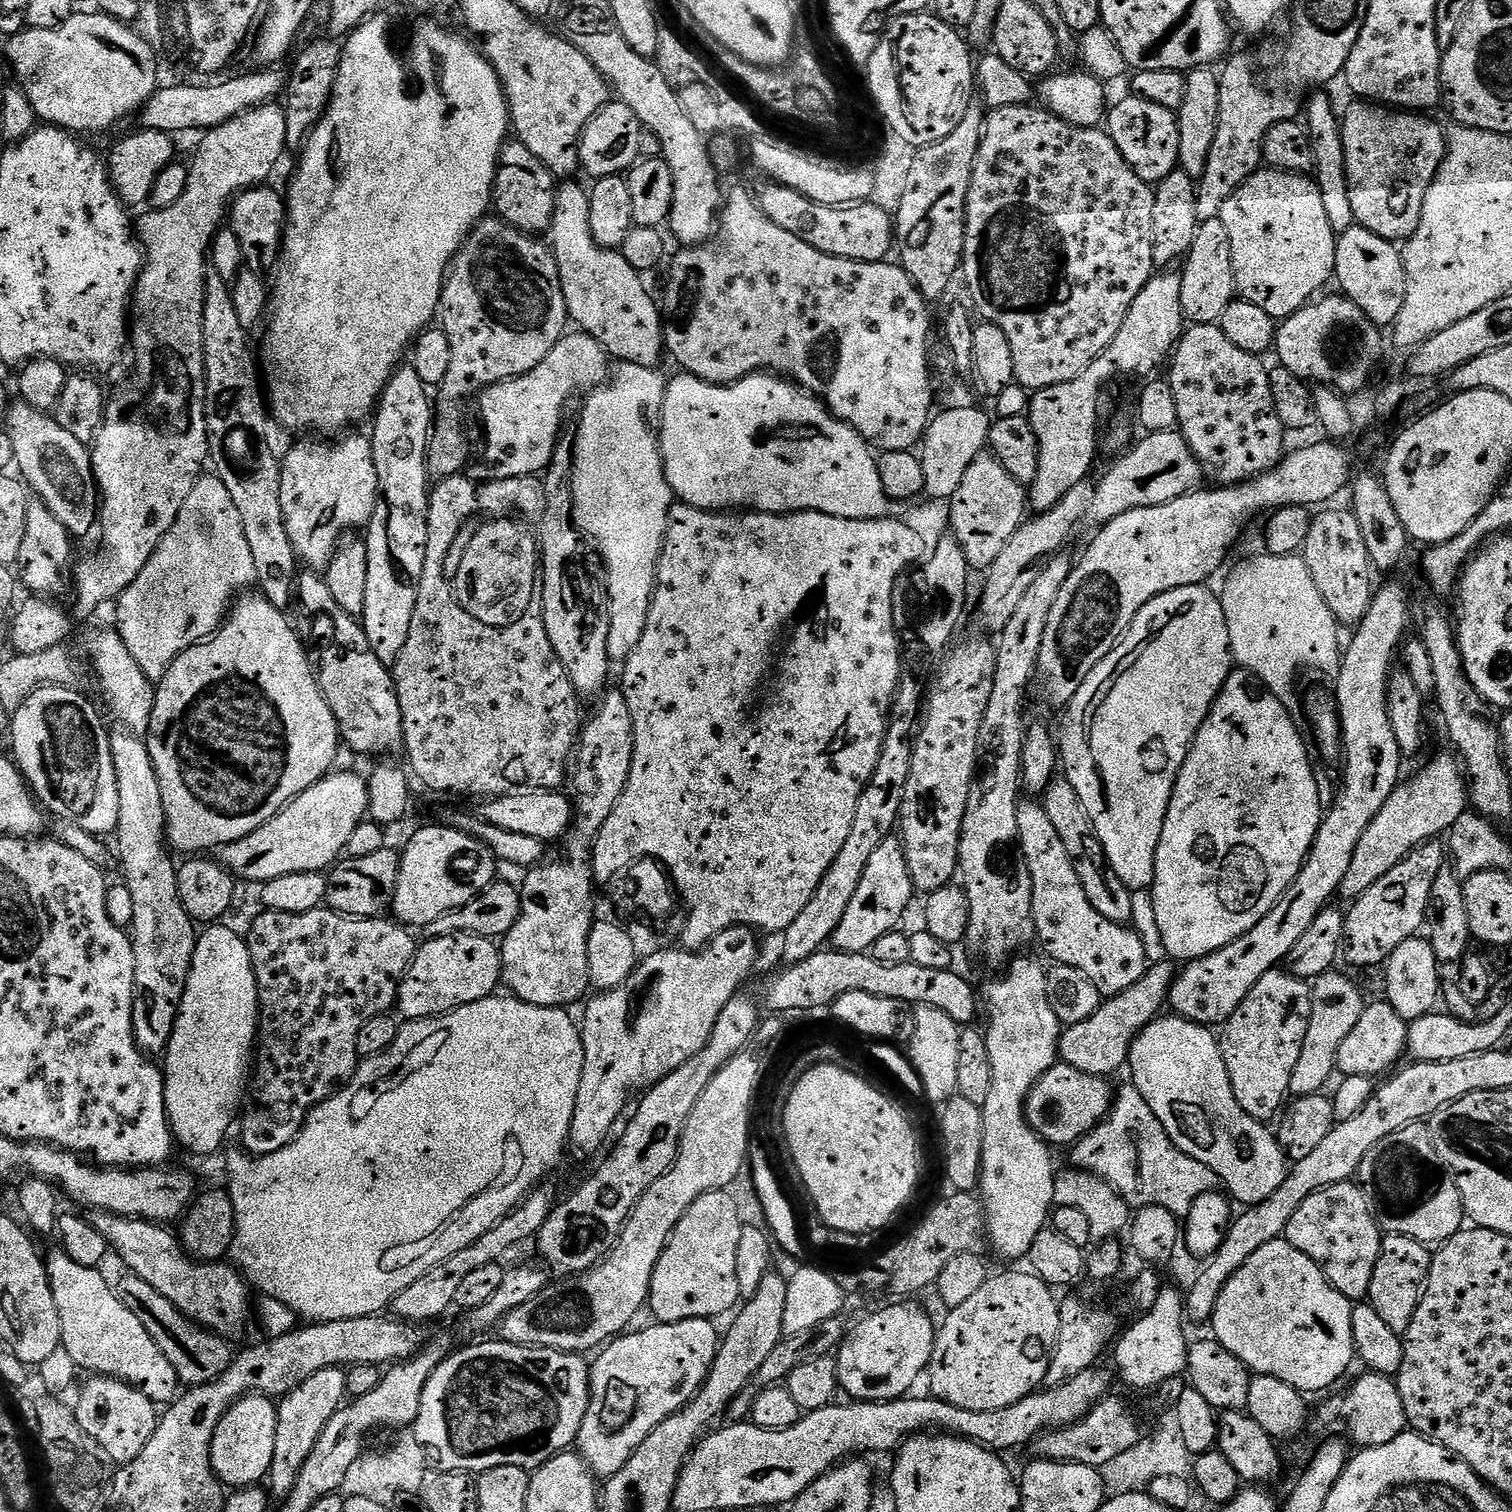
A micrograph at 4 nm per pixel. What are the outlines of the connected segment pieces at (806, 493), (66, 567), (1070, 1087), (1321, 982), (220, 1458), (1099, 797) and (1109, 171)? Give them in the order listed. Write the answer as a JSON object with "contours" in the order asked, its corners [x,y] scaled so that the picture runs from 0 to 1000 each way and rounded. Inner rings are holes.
{"contours":[[[[508,245],[497,246],[484,254],[470,254],[461,249],[449,247],[441,252],[439,258],[439,270],[437,272],[435,285],[437,286],[437,302],[439,304],[439,313],[444,321],[448,331],[460,336],[469,337],[499,337],[501,339],[543,339],[552,343],[563,344],[583,344],[588,341],[589,329],[583,321],[583,313],[581,313],[580,302],[573,291],[567,283],[554,278],[547,267],[542,261],[531,259],[528,254],[521,250],[517,250]]],[[[26,329],[19,330],[17,337],[17,353],[15,355],[15,364],[12,364],[12,381],[19,389],[19,392],[26,396],[40,396],[46,394],[49,386],[49,370],[48,370],[48,355],[38,345],[36,340]],[[13,376],[13,378],[13,378]]],[[[700,702],[689,710],[677,728],[680,744],[694,758],[711,757],[714,752],[726,745],[735,733],[737,720],[732,716],[733,715],[731,712],[716,710],[709,704]]],[[[886,642],[874,644],[868,651],[868,670],[866,679],[864,681],[864,689],[861,692],[861,697],[858,700],[858,705],[856,705],[856,713],[853,713],[853,723],[855,726],[870,725],[875,723],[880,713],[884,708],[884,698],[888,692],[888,688],[898,679],[898,673],[901,673],[903,666],[903,661],[899,653]]],[[[174,922],[161,923],[144,940],[140,952],[140,972],[146,981],[151,985],[169,983],[177,977],[181,967],[181,951],[184,946],[183,933],[184,929],[181,924]]],[[[796,386],[782,388],[766,393],[761,398],[758,398],[758,401],[755,401],[755,403],[753,403],[750,411],[743,419],[741,425],[737,427],[737,430],[734,430],[734,433],[731,433],[731,435],[729,435],[729,438],[726,438],[726,440],[724,440],[724,443],[721,443],[721,446],[716,451],[716,454],[712,457],[709,464],[703,469],[704,477],[701,479],[701,484],[700,481],[700,503],[702,506],[703,513],[706,513],[708,520],[710,520],[710,522],[721,541],[722,550],[729,557],[733,574],[735,574],[737,578],[739,578],[739,581],[742,581],[742,583],[745,583],[745,586],[749,590],[761,588],[765,580],[766,557],[769,554],[769,546],[771,544],[771,536],[774,533],[778,515],[784,504],[786,496],[788,495],[788,491],[795,478],[799,474],[799,471],[806,462],[811,448],[815,444],[813,417],[811,417],[811,406],[808,406],[806,394],[804,391],[802,392]]],[[[682,68],[671,69],[657,71],[651,80],[649,94],[647,97],[647,104],[644,107],[644,115],[642,118],[642,128],[639,136],[639,152],[638,153],[638,173],[636,185],[640,187],[640,193],[645,206],[648,206],[651,212],[659,214],[668,226],[668,231],[671,233],[671,253],[681,260],[689,258],[692,255],[700,255],[708,253],[737,226],[737,221],[742,216],[750,197],[761,187],[763,181],[763,131],[763,122],[759,122],[742,104],[739,97],[733,91],[732,87],[724,85],[714,85],[701,79],[690,70],[683,71]]]]}

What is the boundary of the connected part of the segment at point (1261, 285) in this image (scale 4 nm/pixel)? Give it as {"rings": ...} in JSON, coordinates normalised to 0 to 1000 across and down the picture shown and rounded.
{"rings":[[[837,110],[821,120],[821,123],[819,123],[819,126],[811,131],[806,145],[811,147],[811,152],[813,152],[813,163],[816,165],[816,184],[819,198],[829,200],[829,202],[837,205],[837,208],[840,208],[842,212],[848,213],[851,209],[855,209],[871,195],[870,193],[878,185],[882,185],[885,155],[877,142],[877,134],[873,128],[873,122],[867,116]]]}

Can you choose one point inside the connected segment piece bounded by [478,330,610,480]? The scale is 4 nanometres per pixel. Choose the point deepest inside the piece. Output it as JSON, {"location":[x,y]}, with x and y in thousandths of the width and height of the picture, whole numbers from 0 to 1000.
{"location":[345,276]}

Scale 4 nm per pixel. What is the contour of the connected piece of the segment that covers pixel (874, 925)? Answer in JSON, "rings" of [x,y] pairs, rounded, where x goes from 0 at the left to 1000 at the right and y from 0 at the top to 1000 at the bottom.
{"rings":[[[591,552],[578,562],[575,570],[573,570],[573,575],[570,577],[570,583],[567,583],[567,589],[565,594],[562,594],[562,600],[554,610],[554,615],[550,620],[552,629],[574,630],[583,620],[583,618],[593,616],[598,603],[603,598],[604,588],[602,575],[598,567],[598,562],[595,552]]]}

